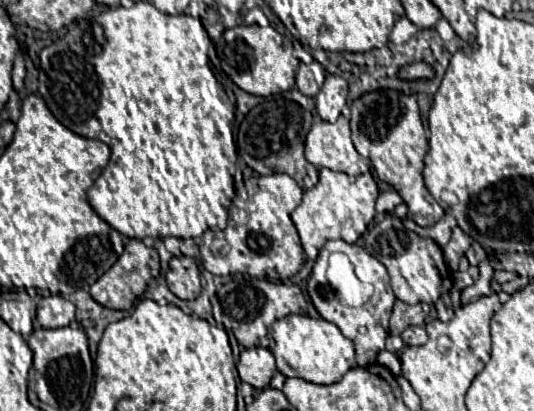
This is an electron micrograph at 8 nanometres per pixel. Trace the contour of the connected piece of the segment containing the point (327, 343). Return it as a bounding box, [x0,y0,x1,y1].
[271,316,357,384]

